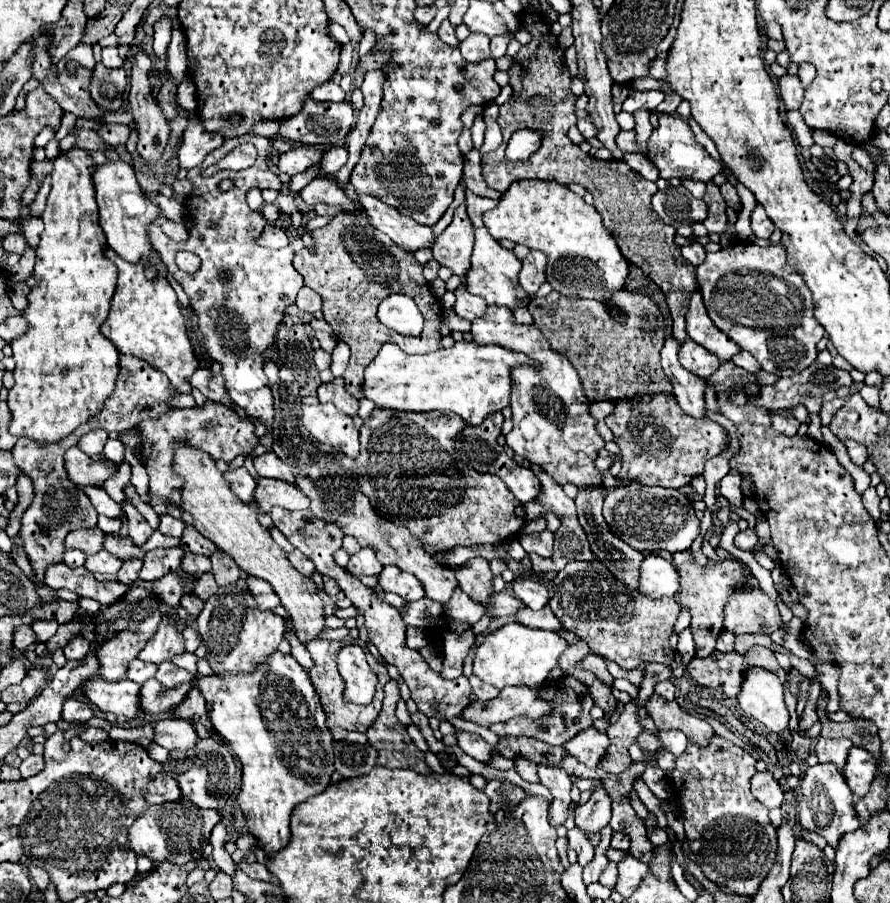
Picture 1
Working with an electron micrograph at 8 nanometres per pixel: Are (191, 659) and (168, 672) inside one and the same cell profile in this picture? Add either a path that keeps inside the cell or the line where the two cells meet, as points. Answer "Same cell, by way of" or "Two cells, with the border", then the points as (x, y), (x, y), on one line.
Two cells, with the border (171, 661), (173, 662), (173, 664), (179, 666), (179, 668), (188, 670), (191, 674), (194, 674), (195, 676)

